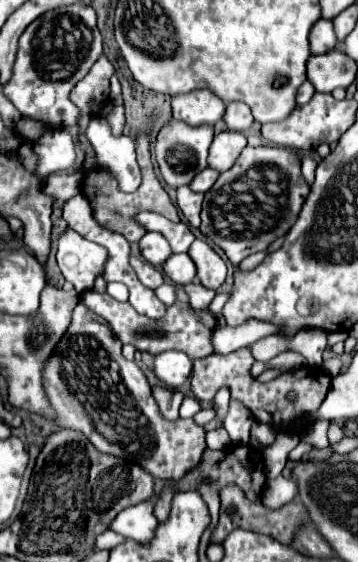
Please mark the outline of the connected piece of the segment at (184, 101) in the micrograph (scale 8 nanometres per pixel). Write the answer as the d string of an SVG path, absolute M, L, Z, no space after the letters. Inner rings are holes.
M200 89L188 95L172 97L174 119L184 121L192 127L196 125L216 125L224 117L224 101L220 101L212 91Z

